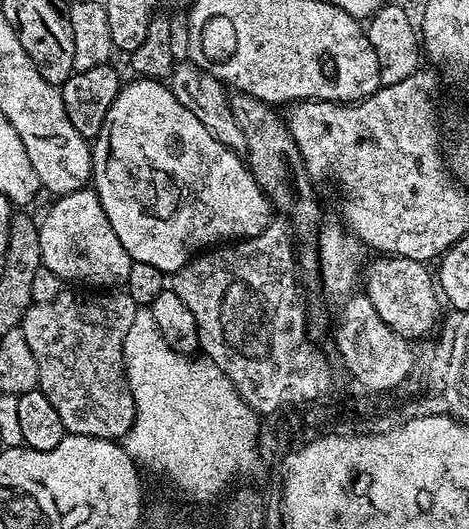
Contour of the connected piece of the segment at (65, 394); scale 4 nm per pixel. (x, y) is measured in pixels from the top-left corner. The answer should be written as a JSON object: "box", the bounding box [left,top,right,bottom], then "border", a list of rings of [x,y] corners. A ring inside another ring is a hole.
{"box":[21,292,137,440],"border":[[[64,292],[49,304],[32,302],[21,329],[33,360],[37,360],[37,388],[61,416],[64,431],[122,440],[135,419],[133,396],[123,369],[123,349],[137,307],[126,292],[83,293],[87,294]]]}

